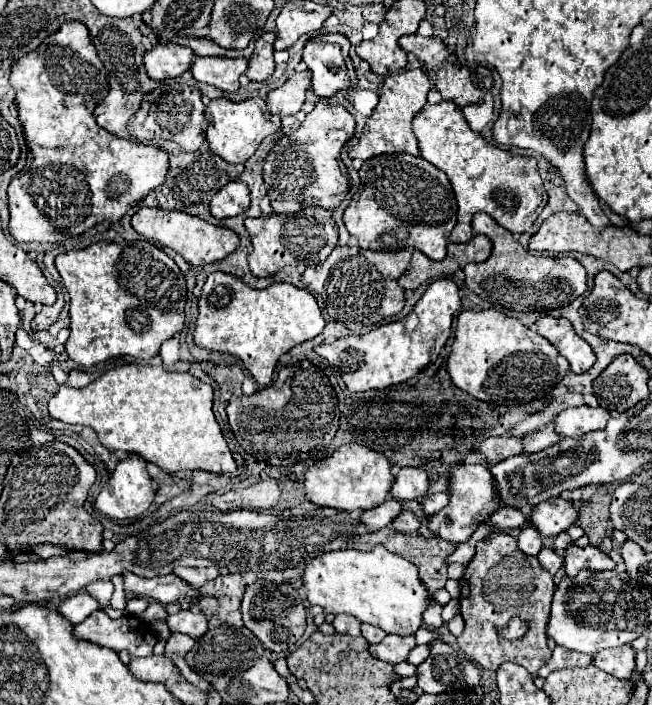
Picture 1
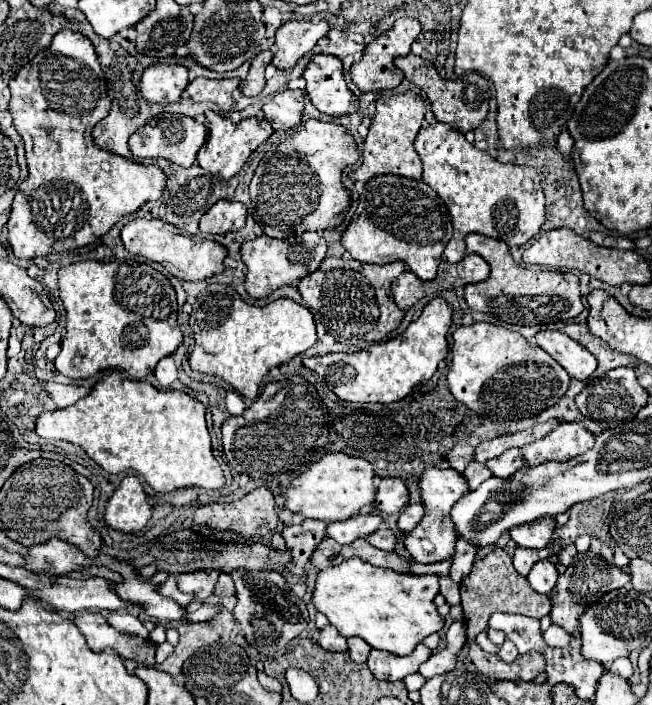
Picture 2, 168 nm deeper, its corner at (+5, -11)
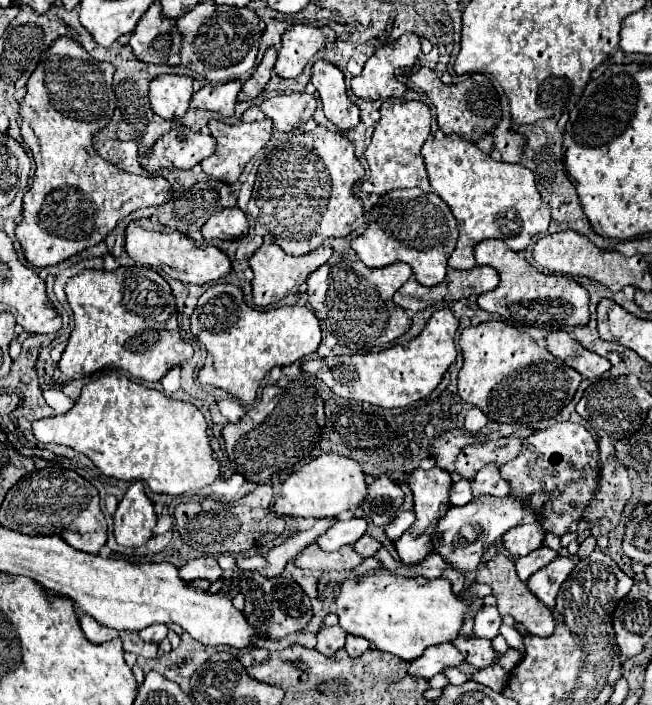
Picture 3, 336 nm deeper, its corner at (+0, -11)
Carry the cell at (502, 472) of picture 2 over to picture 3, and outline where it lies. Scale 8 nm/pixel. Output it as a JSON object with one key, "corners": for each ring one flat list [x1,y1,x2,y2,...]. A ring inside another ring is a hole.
{"corners":[[483,468,477,472,473,480,473,500,481,496,493,496,493,498,505,498,509,494,507,482,499,480,499,468]]}

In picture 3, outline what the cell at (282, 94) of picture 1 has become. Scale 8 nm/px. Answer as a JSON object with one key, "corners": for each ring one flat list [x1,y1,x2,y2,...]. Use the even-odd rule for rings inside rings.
{"corners":[[293,92,289,96,275,96,259,106,265,116,273,120,277,130,289,132,303,126,315,112,315,96,305,92]]}

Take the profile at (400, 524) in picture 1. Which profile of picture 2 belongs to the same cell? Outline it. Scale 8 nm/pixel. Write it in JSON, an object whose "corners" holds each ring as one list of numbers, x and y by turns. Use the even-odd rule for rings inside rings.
{"corners":[[378,528,378,532,368,536,368,540,374,542,374,546,380,550,392,550,396,544,396,536,390,528]]}

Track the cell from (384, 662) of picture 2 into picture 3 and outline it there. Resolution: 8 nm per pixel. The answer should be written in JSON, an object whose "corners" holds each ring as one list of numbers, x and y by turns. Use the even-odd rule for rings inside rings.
{"corners":[[439,644,439,648,427,648,427,652,411,662,411,674,421,678,433,678,435,674,441,674,445,668,455,668,461,662,465,662,465,656,451,644]]}

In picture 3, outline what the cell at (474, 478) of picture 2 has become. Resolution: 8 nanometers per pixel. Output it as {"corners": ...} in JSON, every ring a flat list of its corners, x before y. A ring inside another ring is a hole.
{"corners":[[459,480,449,490,449,504,451,506,465,506,469,502,471,502,471,482,469,480]]}

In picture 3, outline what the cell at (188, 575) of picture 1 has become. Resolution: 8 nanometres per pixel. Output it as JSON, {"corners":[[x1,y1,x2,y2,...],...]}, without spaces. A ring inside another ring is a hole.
{"corners":[[193,558,189,560,185,566,179,568,179,574,183,576,183,580,197,580,197,578,207,578,211,582,215,582,221,576,221,568,217,564,215,558]]}

